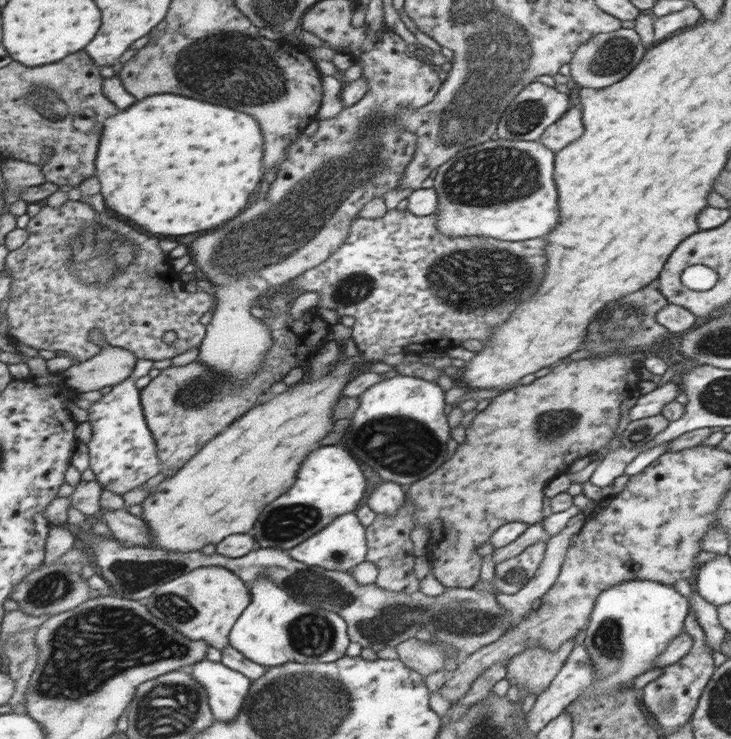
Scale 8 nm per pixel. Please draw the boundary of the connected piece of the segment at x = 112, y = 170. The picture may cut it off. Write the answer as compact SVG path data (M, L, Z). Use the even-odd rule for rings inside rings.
M155 94L155 98L145 98L137 104L133 104L131 108L119 112L117 116L107 118L102 132L103 142L100 142L101 146L98 148L97 178L101 180L101 194L105 196L105 204L109 208L113 208L115 212L119 212L121 216L137 222L143 228L147 228L153 234L187 236L187 234L211 230L211 228L217 228L221 224L229 222L231 216L241 214L249 206L251 194L257 190L257 184L259 184L261 174L263 174L263 168L261 168L263 140L261 140L261 132L257 128L257 122L249 114L243 114L239 110L231 110L231 108L225 108L225 106L215 106L215 104L209 104L209 102L199 102L199 100L177 96L177 94Z

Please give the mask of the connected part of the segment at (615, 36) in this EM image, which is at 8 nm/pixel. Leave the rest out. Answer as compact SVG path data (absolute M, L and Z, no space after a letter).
M620 27L613 33L597 34L575 51L574 57L569 62L569 78L575 82L576 86L583 88L599 89L613 85L614 82L621 81L625 74L637 65L639 56L643 56L645 52L641 44L637 32L633 29Z

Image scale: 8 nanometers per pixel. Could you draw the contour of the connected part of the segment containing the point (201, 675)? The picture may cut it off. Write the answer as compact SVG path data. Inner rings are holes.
M207 659L193 664L188 670L206 686L216 720L231 722L238 718L252 685L246 674L225 666L221 661Z

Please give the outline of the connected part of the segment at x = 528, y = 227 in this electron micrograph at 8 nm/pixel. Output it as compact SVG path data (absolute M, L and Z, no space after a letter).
M489 140L460 150L435 170L436 227L448 237L487 237L502 241L543 238L557 224L557 191L552 179L554 151L541 142Z

